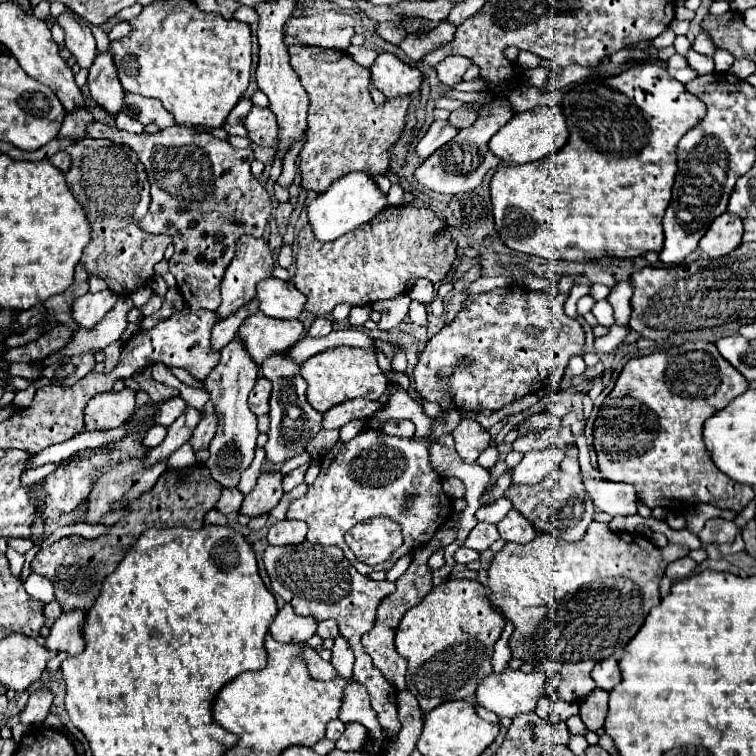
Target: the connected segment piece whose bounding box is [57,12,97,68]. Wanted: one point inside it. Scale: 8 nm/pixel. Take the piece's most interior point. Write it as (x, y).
(78, 38)

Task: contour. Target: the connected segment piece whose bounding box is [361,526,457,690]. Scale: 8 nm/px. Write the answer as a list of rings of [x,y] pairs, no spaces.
[[[441,526],[441,530],[437,530],[437,534],[433,534],[433,538],[421,546],[419,550],[413,552],[413,562],[409,564],[409,568],[405,570],[405,574],[395,582],[395,592],[385,596],[377,608],[377,620],[375,620],[375,626],[373,630],[369,630],[367,634],[363,634],[361,638],[361,644],[365,648],[365,652],[373,658],[373,664],[383,672],[383,676],[399,690],[405,688],[405,670],[407,670],[407,662],[397,654],[397,648],[395,648],[395,632],[397,632],[397,626],[403,618],[403,614],[417,606],[417,602],[421,602],[429,592],[431,592],[431,568],[427,564],[429,556],[433,554],[433,550],[441,548],[441,546],[447,546],[451,544],[453,540],[457,538],[457,530],[451,528],[451,526]]]

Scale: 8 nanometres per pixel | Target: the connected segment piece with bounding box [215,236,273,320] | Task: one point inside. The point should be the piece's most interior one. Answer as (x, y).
(253, 262)

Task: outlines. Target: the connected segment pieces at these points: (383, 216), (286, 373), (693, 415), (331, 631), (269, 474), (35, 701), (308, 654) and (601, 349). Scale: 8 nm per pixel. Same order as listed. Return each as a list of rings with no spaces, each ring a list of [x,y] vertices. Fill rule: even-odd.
[[[411,204],[407,206],[389,206],[381,210],[373,220],[367,224],[359,226],[357,232],[349,232],[333,242],[309,242],[309,226],[305,226],[299,236],[297,236],[297,254],[295,254],[295,278],[293,284],[297,290],[301,290],[307,296],[305,310],[315,314],[315,316],[327,316],[331,314],[335,304],[347,302],[351,306],[367,306],[377,302],[377,296],[383,298],[395,298],[401,292],[411,290],[411,286],[419,278],[427,278],[433,284],[437,284],[445,274],[449,272],[451,264],[455,260],[455,242],[449,238],[449,234],[443,230],[443,222],[435,216],[433,210],[427,208],[413,208]],[[433,234],[439,234],[437,240],[431,240]]]
[[[275,352],[269,358],[263,360],[261,364],[261,374],[271,380],[273,384],[273,392],[271,392],[271,410],[269,410],[269,418],[271,418],[271,430],[269,430],[269,442],[265,446],[267,452],[267,460],[271,460],[273,464],[277,462],[285,462],[297,454],[301,454],[305,450],[305,444],[321,430],[321,414],[317,410],[311,408],[311,404],[305,398],[305,380],[299,374],[299,366],[297,362],[293,362],[293,358],[289,356],[289,352]]]
[[[687,342],[663,352],[655,352],[643,358],[631,358],[619,374],[615,388],[605,396],[603,406],[597,414],[593,438],[595,452],[599,458],[599,472],[613,482],[633,484],[639,502],[647,508],[673,508],[681,504],[691,508],[699,502],[713,504],[717,508],[741,512],[753,498],[753,488],[739,484],[725,476],[711,460],[703,444],[703,422],[717,410],[725,408],[735,396],[747,390],[747,380],[719,354],[715,344],[709,342]]]
[[[323,620],[323,622],[319,622],[317,634],[321,638],[337,638],[339,636],[339,630],[337,630],[337,624],[333,620]]]
[[[275,470],[261,472],[259,478],[257,478],[255,488],[245,496],[243,506],[241,506],[239,512],[249,514],[249,516],[259,516],[259,514],[269,512],[271,508],[275,508],[277,502],[281,500],[281,496],[283,496],[281,482],[283,482],[281,472],[275,472]]]
[[[41,688],[41,690],[33,692],[29,696],[27,706],[19,712],[19,722],[27,724],[27,726],[41,724],[47,718],[47,714],[49,714],[51,702],[53,702],[53,694],[47,688]]]
[[[305,648],[305,654],[303,658],[307,660],[307,668],[309,668],[309,674],[315,678],[315,680],[333,680],[337,676],[335,668],[331,666],[331,662],[325,662],[313,648]]]
[[[611,326],[607,336],[603,336],[603,338],[595,338],[595,342],[593,342],[595,352],[597,352],[597,354],[613,352],[613,350],[625,340],[627,334],[629,334],[629,328],[623,328],[623,326]]]

